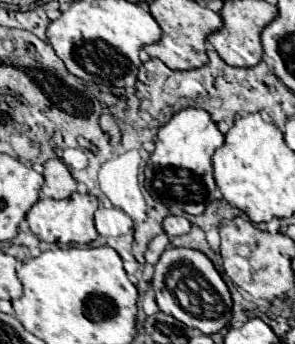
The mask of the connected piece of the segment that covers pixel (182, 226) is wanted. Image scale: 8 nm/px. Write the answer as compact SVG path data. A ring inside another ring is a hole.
M168 215L164 219L164 231L170 235L170 237L176 237L176 235L184 235L190 231L192 223L186 219L186 217L174 217L174 215Z

